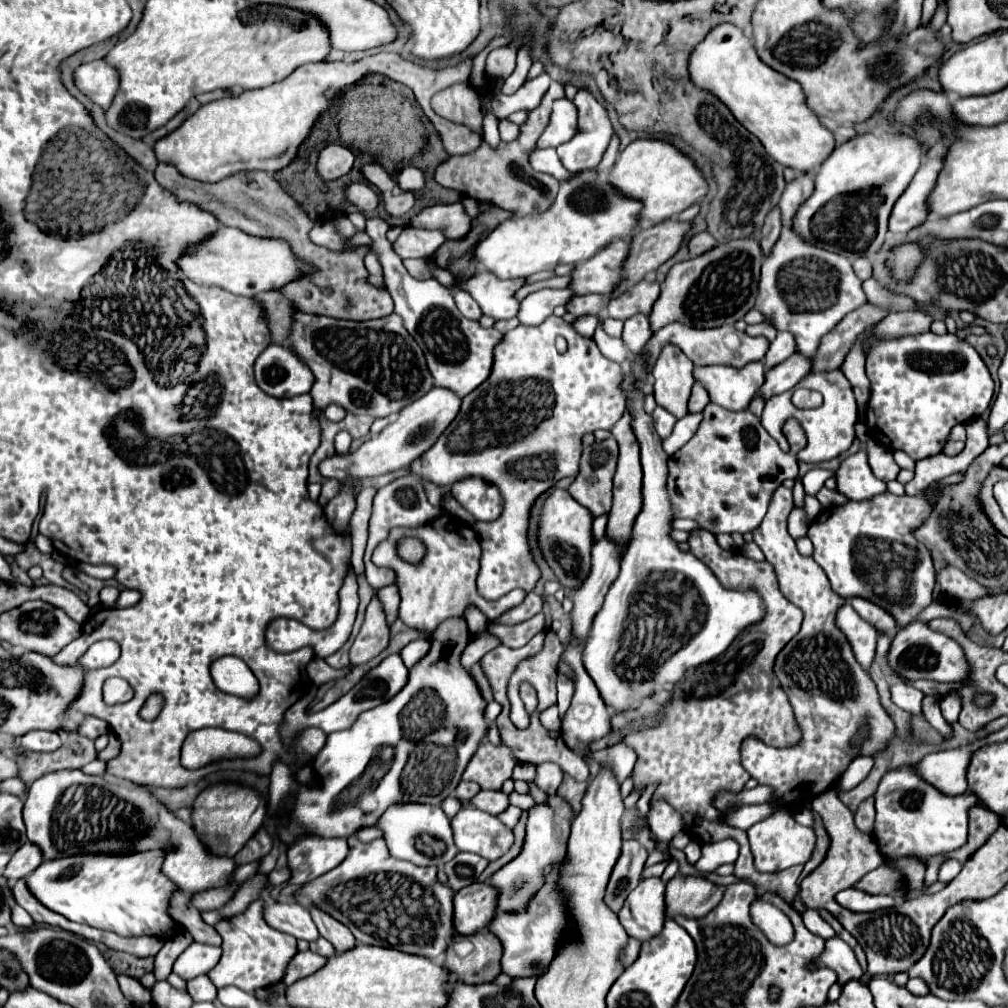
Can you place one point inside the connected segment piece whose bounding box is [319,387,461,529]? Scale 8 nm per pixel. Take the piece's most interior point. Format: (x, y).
(419, 425)

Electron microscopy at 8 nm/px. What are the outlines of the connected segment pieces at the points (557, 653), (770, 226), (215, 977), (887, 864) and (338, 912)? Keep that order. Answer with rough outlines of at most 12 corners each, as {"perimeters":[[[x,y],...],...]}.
{"perimeters":[[[549,629],[543,649],[517,665],[507,697],[529,681],[537,689],[538,712],[557,703],[557,667],[565,647]],[[779,209],[767,215],[761,231],[761,249],[767,255],[781,233]],[[265,901],[215,923],[217,989],[247,993],[285,977],[297,939],[269,927]],[[913,767],[887,771],[873,795],[885,861],[855,883],[895,895],[896,859],[967,843],[977,795],[945,795]],[[383,839],[305,883],[363,945],[437,959],[453,891]]]}

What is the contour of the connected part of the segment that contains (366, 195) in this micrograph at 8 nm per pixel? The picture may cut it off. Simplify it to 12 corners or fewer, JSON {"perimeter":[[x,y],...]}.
{"perimeter":[[367,183],[349,185],[347,199],[359,211],[373,211],[379,203]]}

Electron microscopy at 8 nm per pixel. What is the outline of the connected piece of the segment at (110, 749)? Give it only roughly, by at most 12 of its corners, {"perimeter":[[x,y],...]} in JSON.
{"perimeter":[[111,733],[109,745],[99,751],[99,761],[111,761],[119,755],[121,741]]}

